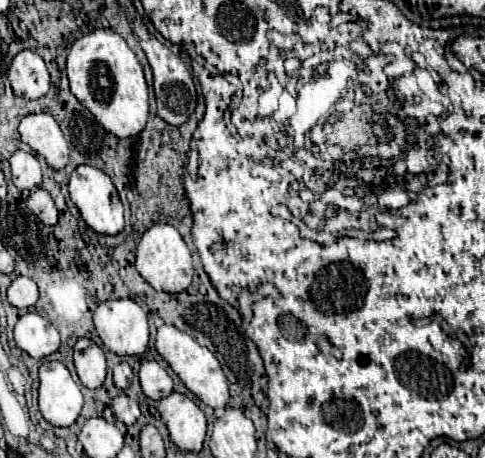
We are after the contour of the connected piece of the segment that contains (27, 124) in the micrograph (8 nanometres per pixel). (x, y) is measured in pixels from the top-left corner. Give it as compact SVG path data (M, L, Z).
M35 113L21 119L19 135L25 145L29 145L35 153L45 157L49 167L63 169L69 161L67 141L57 125L57 121L49 113Z

